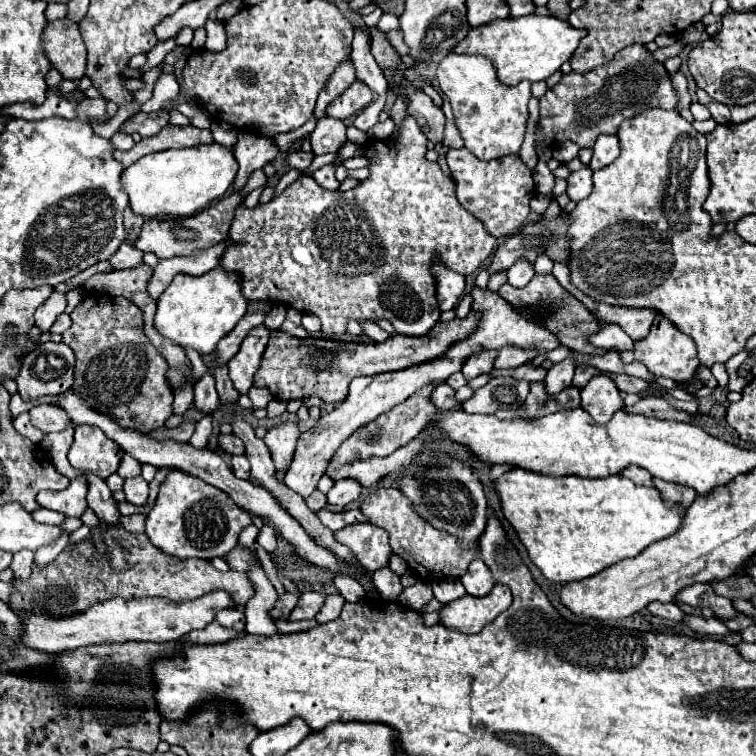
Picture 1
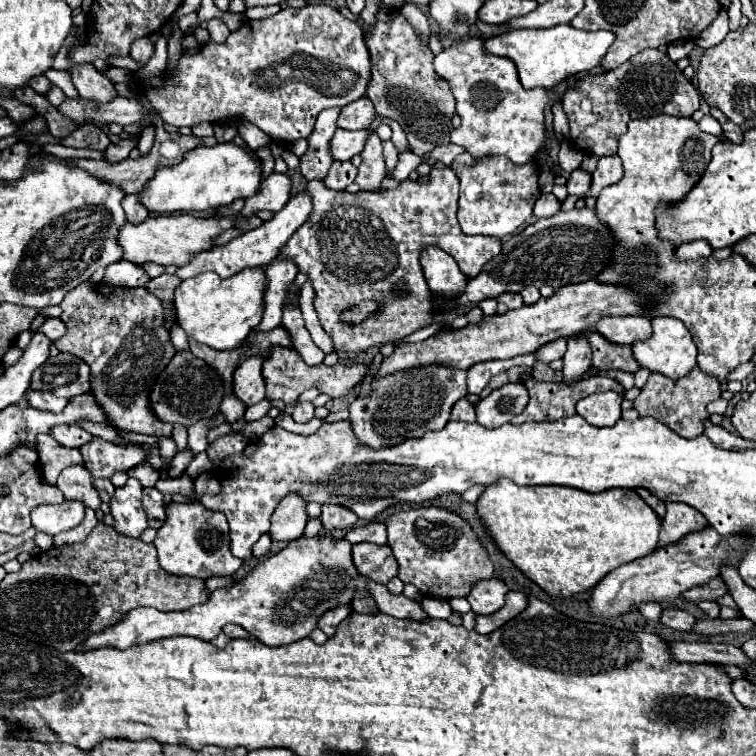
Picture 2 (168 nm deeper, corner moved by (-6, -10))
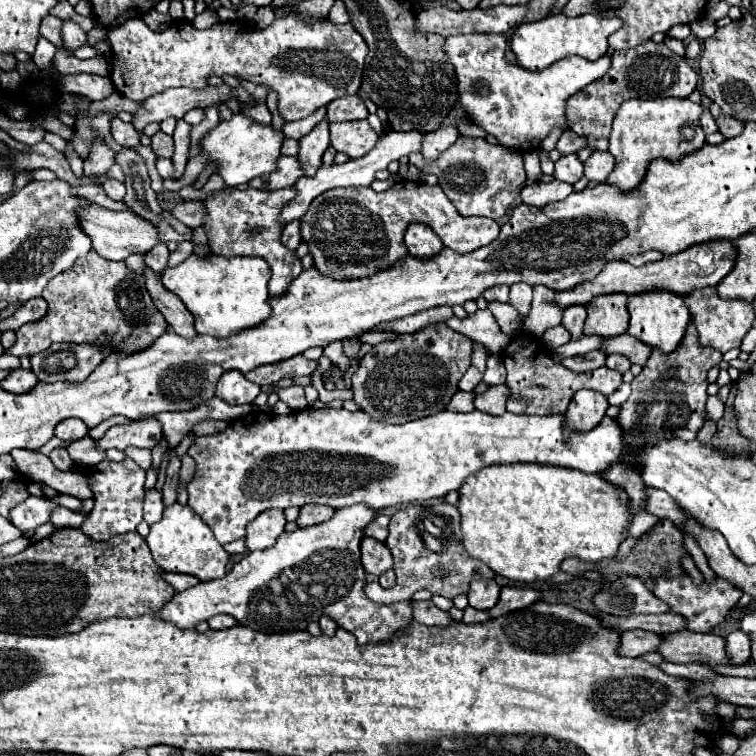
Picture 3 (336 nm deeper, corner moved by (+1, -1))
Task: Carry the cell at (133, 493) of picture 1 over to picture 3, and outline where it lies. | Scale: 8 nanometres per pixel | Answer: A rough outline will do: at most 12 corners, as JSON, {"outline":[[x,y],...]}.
{"outline":[[148,489],[144,495],[144,521],[162,519],[162,493]]}

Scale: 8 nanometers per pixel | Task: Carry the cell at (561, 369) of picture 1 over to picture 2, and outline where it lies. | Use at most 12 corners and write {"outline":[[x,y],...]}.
{"outline":[[567,340],[565,382],[577,382],[591,366],[589,340]]}

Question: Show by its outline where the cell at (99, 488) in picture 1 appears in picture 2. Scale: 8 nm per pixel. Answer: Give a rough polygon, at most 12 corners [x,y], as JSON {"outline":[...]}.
{"outline":[[81,466],[65,468],[57,488],[65,500],[101,506],[93,476]]}

